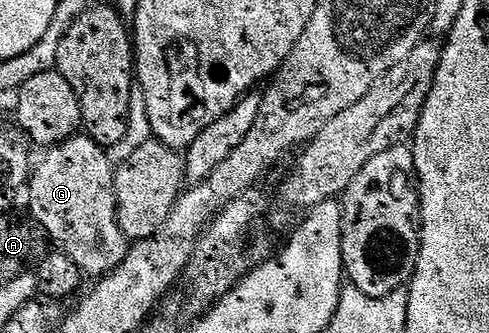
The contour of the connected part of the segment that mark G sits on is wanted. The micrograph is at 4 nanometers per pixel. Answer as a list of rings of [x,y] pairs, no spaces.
[[[80,134],[78,136],[73,136],[71,139],[66,140],[64,144],[56,144],[50,149],[51,152],[43,161],[38,161],[37,167],[32,171],[31,179],[29,181],[29,193],[31,192],[31,212],[30,215],[41,225],[44,231],[47,233],[48,237],[52,241],[60,240],[62,247],[66,249],[69,255],[82,266],[84,269],[89,270],[92,268],[93,271],[99,272],[98,274],[106,273],[108,270],[114,270],[123,263],[126,259],[127,253],[131,251],[132,241],[129,239],[126,232],[124,232],[122,225],[120,224],[120,211],[119,211],[119,195],[116,192],[116,177],[117,168],[113,163],[111,165],[111,160],[107,157],[108,149],[104,145],[100,144],[94,136],[90,134]]]

